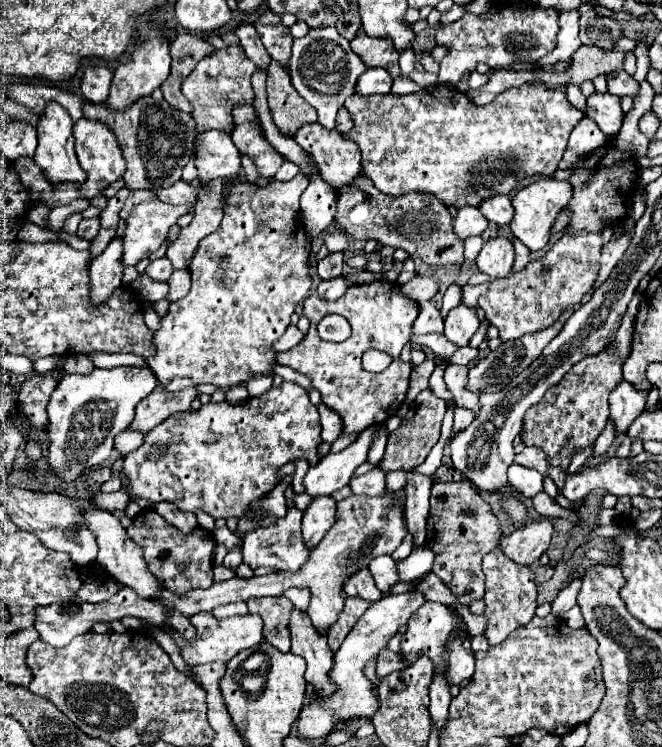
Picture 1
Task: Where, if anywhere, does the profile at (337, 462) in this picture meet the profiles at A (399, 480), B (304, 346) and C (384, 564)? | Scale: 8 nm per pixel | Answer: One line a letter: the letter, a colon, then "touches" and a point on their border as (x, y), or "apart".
A: apart
B: touches (368, 427)
C: apart

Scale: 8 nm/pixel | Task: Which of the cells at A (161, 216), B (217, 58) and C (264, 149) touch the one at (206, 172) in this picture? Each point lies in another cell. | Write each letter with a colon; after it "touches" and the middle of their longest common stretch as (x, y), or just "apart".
A: apart
B: touches (211, 130)
C: touches (234, 144)

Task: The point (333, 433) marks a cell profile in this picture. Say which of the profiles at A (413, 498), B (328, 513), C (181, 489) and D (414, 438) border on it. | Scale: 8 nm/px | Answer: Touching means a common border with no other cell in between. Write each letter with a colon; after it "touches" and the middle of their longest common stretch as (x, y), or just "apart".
A: apart
B: apart
C: touches (320, 423)
D: apart

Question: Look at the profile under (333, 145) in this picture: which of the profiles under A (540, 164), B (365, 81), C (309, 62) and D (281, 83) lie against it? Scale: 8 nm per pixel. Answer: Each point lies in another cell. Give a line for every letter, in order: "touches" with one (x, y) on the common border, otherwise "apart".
A: touches (358, 149)
B: apart
C: touches (324, 125)
D: touches (301, 125)

